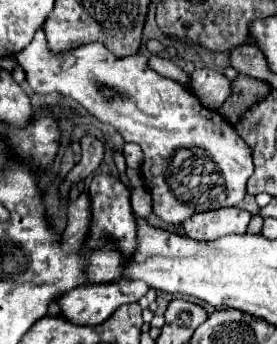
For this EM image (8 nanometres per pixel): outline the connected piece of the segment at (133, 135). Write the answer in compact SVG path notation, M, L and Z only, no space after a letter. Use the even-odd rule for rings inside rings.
M38 29L36 35L34 35L34 39L32 39L32 43L16 55L16 61L18 61L20 67L26 71L26 81L28 81L28 85L32 87L34 93L40 93L40 95L44 95L44 93L60 93L60 95L72 97L72 99L78 101L90 115L94 115L94 117L100 119L102 123L112 125L112 127L124 137L124 141L132 141L132 143L138 143L138 145L142 147L142 151L144 151L144 163L142 163L142 169L140 169L140 171L142 171L146 189L148 189L150 195L152 195L152 209L154 209L154 213L156 213L158 217L162 217L162 221L172 223L172 225L180 225L180 223L184 223L188 217L192 217L194 213L210 211L210 209L220 209L220 207L232 207L232 205L238 205L238 203L244 199L244 195L246 195L246 181L248 181L248 177L250 177L252 171L254 171L252 153L250 153L248 145L236 135L236 131L232 129L232 125L226 123L226 119L224 119L218 111L210 111L210 109L206 109L204 105L200 105L200 101L198 101L196 95L190 91L190 87L186 87L186 85L182 85L182 83L178 83L178 81L174 81L174 79L162 77L162 75L158 75L156 71L152 71L152 69L146 65L146 63L148 63L146 57L142 57L142 55L130 55L130 57L118 59L118 57L112 57L112 53L110 53L104 45L98 45L98 43L88 43L88 45L82 45L82 47L72 49L72 51L68 51L68 53L54 55L54 53L48 51L44 31ZM106 91L112 91L114 95L112 95L112 97L106 97L106 95L104 95Z

